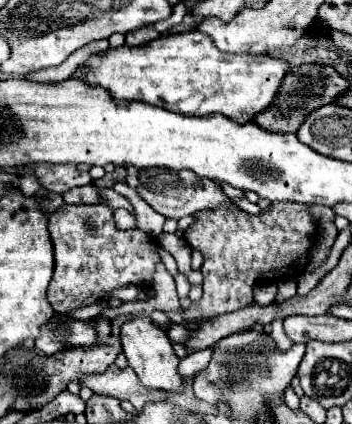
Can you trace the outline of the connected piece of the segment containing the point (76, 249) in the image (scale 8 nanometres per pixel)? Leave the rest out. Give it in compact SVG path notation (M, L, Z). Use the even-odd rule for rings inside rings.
M63 205L49 217L49 235L55 247L55 273L49 283L47 299L57 313L93 305L105 291L123 285L153 285L153 275L161 263L159 245L141 229L117 229L113 209L99 205ZM85 221L93 221L97 233L91 235Z

